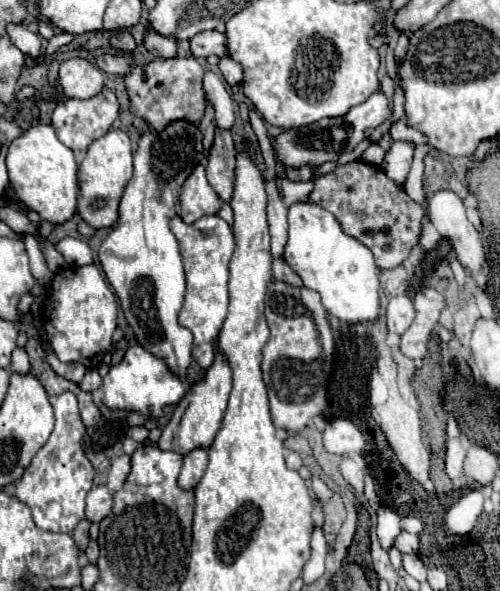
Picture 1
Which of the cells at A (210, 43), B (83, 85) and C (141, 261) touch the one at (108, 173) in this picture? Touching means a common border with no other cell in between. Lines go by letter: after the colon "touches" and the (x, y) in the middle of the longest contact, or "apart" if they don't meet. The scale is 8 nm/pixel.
A: apart
B: apart
C: touches (131, 174)

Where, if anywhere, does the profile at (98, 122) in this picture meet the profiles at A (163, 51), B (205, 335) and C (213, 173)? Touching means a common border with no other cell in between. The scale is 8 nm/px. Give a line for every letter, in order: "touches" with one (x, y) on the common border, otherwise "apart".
A: apart
B: apart
C: apart

